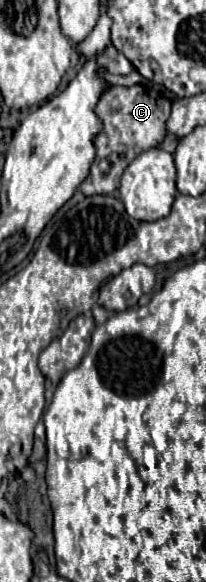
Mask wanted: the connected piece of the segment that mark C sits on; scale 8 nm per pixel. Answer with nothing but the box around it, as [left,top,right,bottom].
[81,85,171,195]

